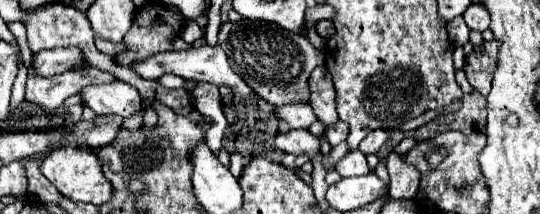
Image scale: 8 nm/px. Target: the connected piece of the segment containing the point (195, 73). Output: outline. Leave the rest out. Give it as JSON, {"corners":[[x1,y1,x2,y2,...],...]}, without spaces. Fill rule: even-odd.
{"corners":[[203,45,199,49,187,49,187,51,163,51,163,53,155,53,143,61,133,61,129,65,131,71,135,71,139,77,143,79,159,79,163,73,175,73,187,81,207,81,207,83,215,83,215,85,229,85,233,89,235,95,239,95,241,99,249,101,249,99,257,99,257,93,231,69,227,55,223,53,223,49,217,47,209,47]]}

